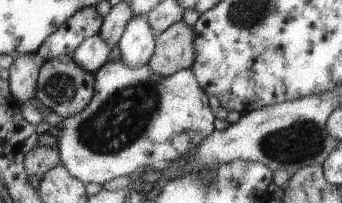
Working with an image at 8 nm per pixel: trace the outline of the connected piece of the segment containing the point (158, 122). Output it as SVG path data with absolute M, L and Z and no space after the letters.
M119 59L108 61L95 74L92 102L77 115L64 118L49 134L57 139L61 164L85 183L104 185L134 171L171 163L190 154L214 133L214 111L192 69L171 77L154 73L150 65L130 67Z

